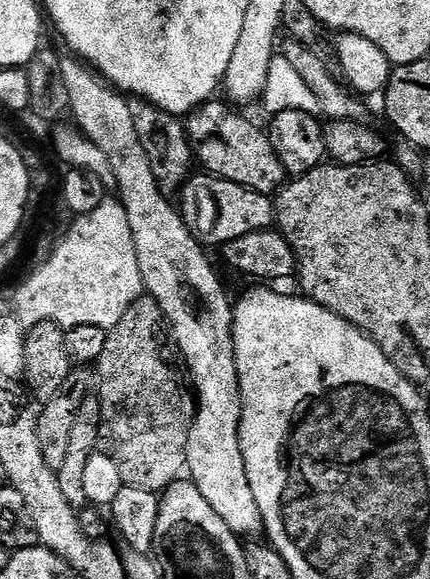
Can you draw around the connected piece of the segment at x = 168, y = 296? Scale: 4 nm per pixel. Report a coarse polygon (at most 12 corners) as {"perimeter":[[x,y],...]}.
{"perimeter":[[63,55],[69,115],[108,157],[145,291],[196,393],[189,479],[263,526],[238,431],[232,300],[152,174],[130,100]]}

